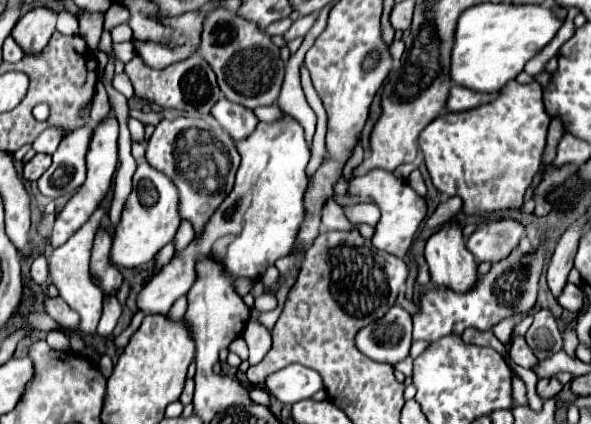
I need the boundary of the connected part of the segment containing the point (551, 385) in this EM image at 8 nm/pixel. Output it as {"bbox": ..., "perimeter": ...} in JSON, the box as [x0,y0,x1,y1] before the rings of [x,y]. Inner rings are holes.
{"bbox":[536,378,562,400],"perimeter":[[[542,378],[542,380],[538,380],[536,390],[542,400],[548,400],[548,398],[556,398],[560,394],[562,384],[556,378]]]}

